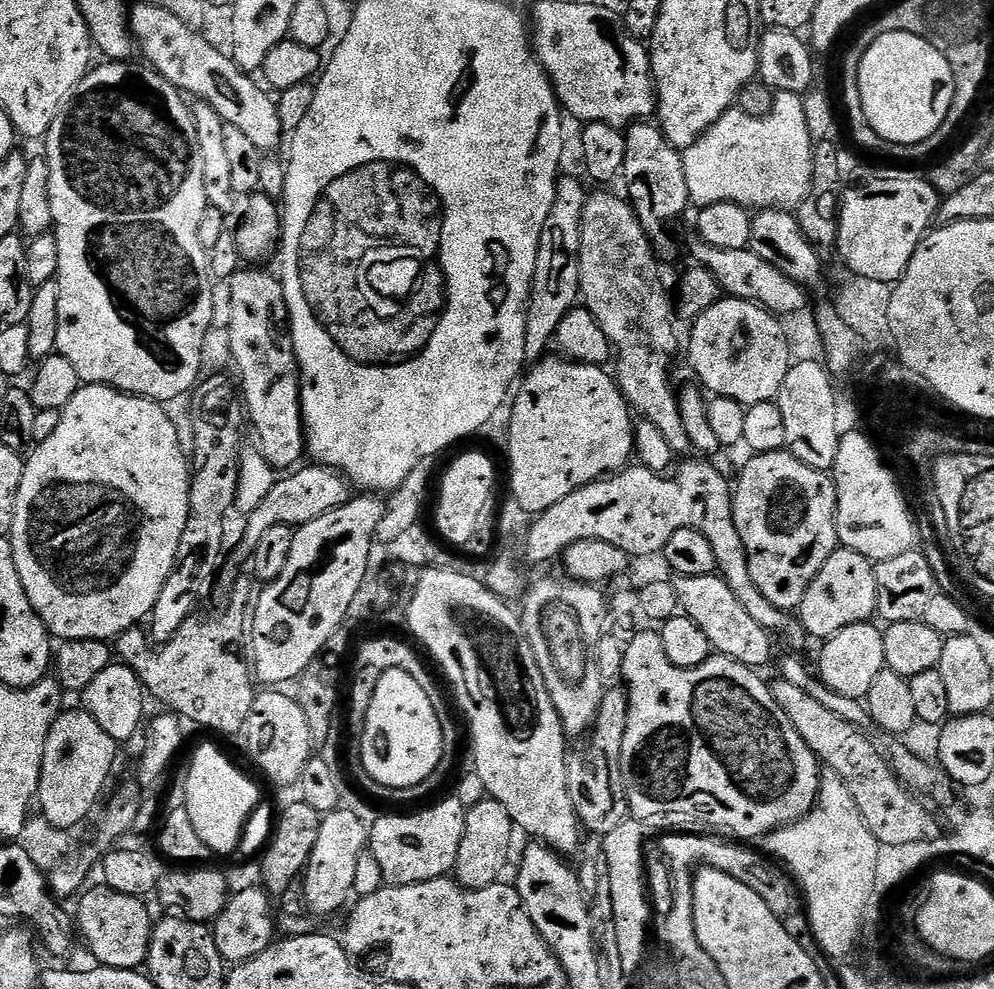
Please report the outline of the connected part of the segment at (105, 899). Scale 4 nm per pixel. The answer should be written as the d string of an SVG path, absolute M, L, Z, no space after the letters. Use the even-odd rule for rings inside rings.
M103 886L90 888L79 897L81 900L76 912L74 911L74 924L82 937L82 944L92 951L92 956L96 959L93 961L105 968L143 969L148 958L154 927L154 916L148 913L148 908L144 905L147 903L141 897L118 894L118 890L110 890Z

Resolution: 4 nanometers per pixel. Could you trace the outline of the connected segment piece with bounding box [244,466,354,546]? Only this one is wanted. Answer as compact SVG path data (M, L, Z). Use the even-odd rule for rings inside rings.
M323 466L304 467L297 467L281 475L270 494L262 498L262 503L253 512L247 513L248 525L244 528L244 540L248 546L262 542L262 534L266 534L266 530L270 530L272 526L290 526L295 530L306 522L314 522L314 518L322 518L322 514L330 514L330 510L352 499L353 485L337 469Z

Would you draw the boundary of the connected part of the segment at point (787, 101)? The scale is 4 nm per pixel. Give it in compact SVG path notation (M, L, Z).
M777 91L774 110L762 118L750 118L733 106L694 146L683 149L689 201L700 208L714 202L734 202L749 210L795 210L810 190L813 151L799 95Z

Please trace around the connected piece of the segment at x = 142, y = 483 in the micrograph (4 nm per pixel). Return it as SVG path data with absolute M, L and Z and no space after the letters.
M84 384L70 398L70 402L65 406L60 414L58 427L46 442L36 444L27 453L24 462L24 473L22 474L22 486L18 486L18 506L14 510L14 526L10 533L12 549L14 550L14 566L18 566L18 578L22 578L22 586L26 590L26 598L30 598L30 606L42 618L42 622L48 628L49 633L57 641L66 640L103 640L105 642L115 641L116 637L122 635L126 630L143 625L151 617L154 610L154 602L158 602L158 594L162 594L162 586L166 586L166 578L170 578L170 570L174 570L174 562L178 554L178 542L182 542L182 530L186 530L186 518L190 514L190 460L186 455L186 448L180 445L180 432L176 429L176 424L164 413L165 405L155 400L147 400L145 396L130 396L126 392L120 392L117 388L108 388L104 384Z

